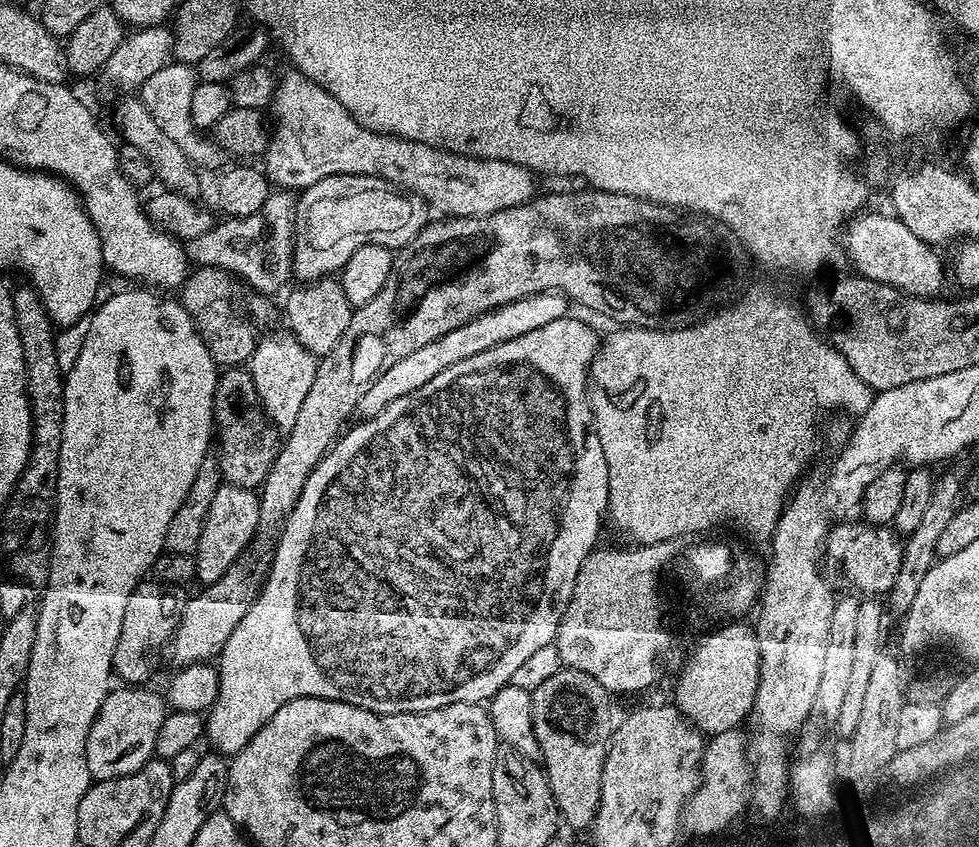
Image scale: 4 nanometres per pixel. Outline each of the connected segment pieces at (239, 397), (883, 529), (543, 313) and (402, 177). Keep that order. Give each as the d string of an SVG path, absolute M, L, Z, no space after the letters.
M247 367L229 368L219 373L212 403L212 419L215 458L220 464L221 481L239 488L259 489L266 474L270 474L278 440L272 437L273 429L264 414L254 378L248 373Z
M836 522L828 529L827 536L824 537L822 545L822 556L832 568L840 571L840 576L849 584L853 593L864 598L880 598L891 592L894 586L894 578L898 578L898 570L902 570L902 554L904 545L901 537L897 535L891 527L882 524L870 524L859 522L860 524L848 524L852 522Z
M539 292L533 296L527 296L521 300L515 300L512 304L498 306L493 312L482 314L454 330L450 334L442 334L434 342L426 342L426 346L414 350L414 354L406 354L406 358L398 358L390 370L386 370L381 376L372 381L370 390L366 390L366 398L358 402L356 412L361 417L376 416L383 408L390 406L394 398L402 398L430 382L434 374L442 374L454 362L462 362L466 358L474 358L482 350L490 350L502 342L510 342L510 338L518 338L522 334L530 334L530 330L538 330L538 326L546 326L546 322L560 320L569 315L570 301L567 296L561 296L558 292Z
M281 71L276 81L276 93L272 96L270 105L272 125L268 149L262 157L262 171L277 189L303 190L314 186L314 182L322 182L322 178L331 176L373 176L403 188L405 192L421 196L433 213L444 218L498 214L498 210L522 206L537 195L537 177L530 169L523 168L520 164L505 160L481 160L479 156L463 156L457 152L448 152L444 148L426 146L422 142L363 128L350 114L350 110L346 110L346 106L342 106L342 102L334 98L334 94L330 94L301 72L287 71Z

